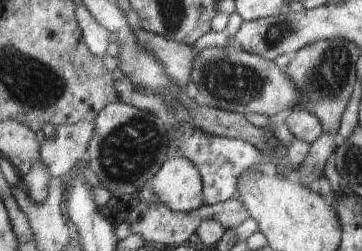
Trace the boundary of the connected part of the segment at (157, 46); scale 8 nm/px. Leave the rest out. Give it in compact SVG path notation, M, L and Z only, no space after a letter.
M143 29L137 31L137 34L141 45L145 45L145 49L149 49L149 53L155 53L164 63L168 77L172 79L173 83L186 90L191 71L193 71L193 61L199 55L199 51L192 48L193 45L186 45L181 41L161 35L153 35Z

